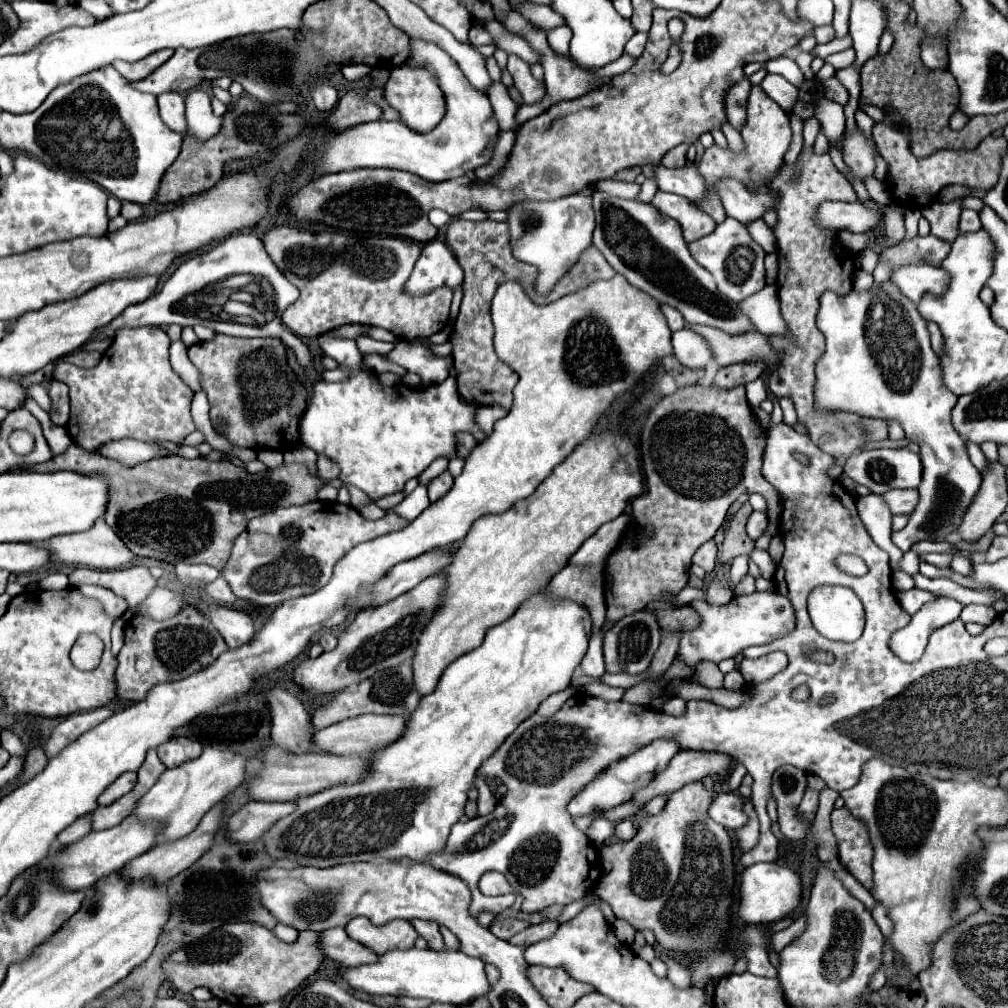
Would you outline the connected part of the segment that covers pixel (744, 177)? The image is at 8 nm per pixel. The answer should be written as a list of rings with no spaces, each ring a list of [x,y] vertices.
[[[758,85],[752,87],[750,93],[750,101],[748,101],[748,123],[742,129],[742,137],[746,143],[744,153],[736,155],[730,149],[720,149],[718,145],[706,149],[702,161],[700,161],[700,173],[704,175],[706,183],[708,183],[708,203],[698,203],[698,207],[702,211],[706,211],[708,215],[712,215],[712,219],[716,223],[722,223],[726,219],[726,211],[718,199],[718,195],[714,193],[714,183],[716,179],[722,177],[734,177],[748,183],[760,183],[766,185],[768,179],[772,179],[772,173],[778,171],[778,167],[782,167],[784,163],[784,155],[788,151],[790,139],[792,139],[792,131],[790,131],[790,119],[786,117],[786,113],[782,111],[782,107],[778,103],[774,103]]]

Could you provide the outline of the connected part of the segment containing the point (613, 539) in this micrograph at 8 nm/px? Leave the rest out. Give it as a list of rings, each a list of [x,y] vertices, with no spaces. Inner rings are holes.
[[[620,515],[614,521],[604,523],[572,557],[570,563],[552,577],[550,583],[550,593],[556,597],[568,597],[568,599],[576,599],[578,603],[584,603],[592,615],[592,631],[602,631],[604,621],[606,621],[606,601],[604,601],[604,583],[602,583],[602,567],[604,567],[604,559],[614,551],[614,547],[618,547],[620,537],[624,535],[626,527],[630,523],[630,515]]]

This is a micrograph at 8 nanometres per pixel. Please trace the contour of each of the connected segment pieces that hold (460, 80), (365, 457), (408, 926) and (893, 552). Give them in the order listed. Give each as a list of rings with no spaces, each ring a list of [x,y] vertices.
[[[410,39],[412,51],[408,63],[424,63],[426,69],[436,73],[446,97],[444,119],[428,133],[416,133],[402,121],[372,121],[354,129],[346,129],[336,137],[328,137],[318,147],[314,175],[350,171],[358,167],[386,167],[416,173],[428,181],[444,181],[462,177],[476,167],[490,163],[500,133],[498,121],[492,113],[492,105],[486,95],[480,95],[446,51],[440,51],[434,43]]]
[[[332,331],[318,337],[320,349],[324,355],[336,359],[340,365],[350,369],[350,379],[342,383],[326,383],[318,381],[314,385],[314,393],[308,401],[308,409],[300,419],[300,441],[302,445],[314,449],[316,453],[326,455],[340,467],[338,479],[344,485],[354,485],[362,489],[372,499],[380,499],[382,495],[392,495],[404,489],[406,481],[412,477],[418,477],[434,459],[448,457],[452,459],[456,455],[454,447],[454,435],[458,431],[472,433],[478,441],[482,441],[486,435],[478,429],[474,423],[476,405],[464,403],[460,399],[460,393],[456,389],[456,379],[448,377],[444,383],[430,385],[420,389],[408,387],[408,385],[394,385],[384,387],[376,375],[360,371],[362,353],[358,353],[356,341],[336,337]]]
[[[356,917],[352,919],[352,923],[348,923],[346,931],[352,939],[370,947],[378,955],[384,955],[392,949],[410,949],[418,939],[412,923],[404,919],[394,919],[384,925],[372,925],[364,917]]]
[[[874,493],[866,495],[866,497],[856,497],[856,507],[858,507],[858,515],[860,515],[866,531],[870,533],[874,543],[890,555],[890,567],[894,569],[902,557],[902,551],[890,539],[892,513],[888,511],[888,507],[884,507],[884,503],[880,503],[878,495],[874,495]]]

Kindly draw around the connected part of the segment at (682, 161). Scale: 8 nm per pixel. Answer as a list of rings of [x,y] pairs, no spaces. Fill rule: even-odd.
[[[684,143],[680,147],[674,147],[672,151],[668,151],[668,155],[664,155],[662,165],[668,169],[684,167],[686,165],[686,151],[688,151],[688,145],[684,145]]]

